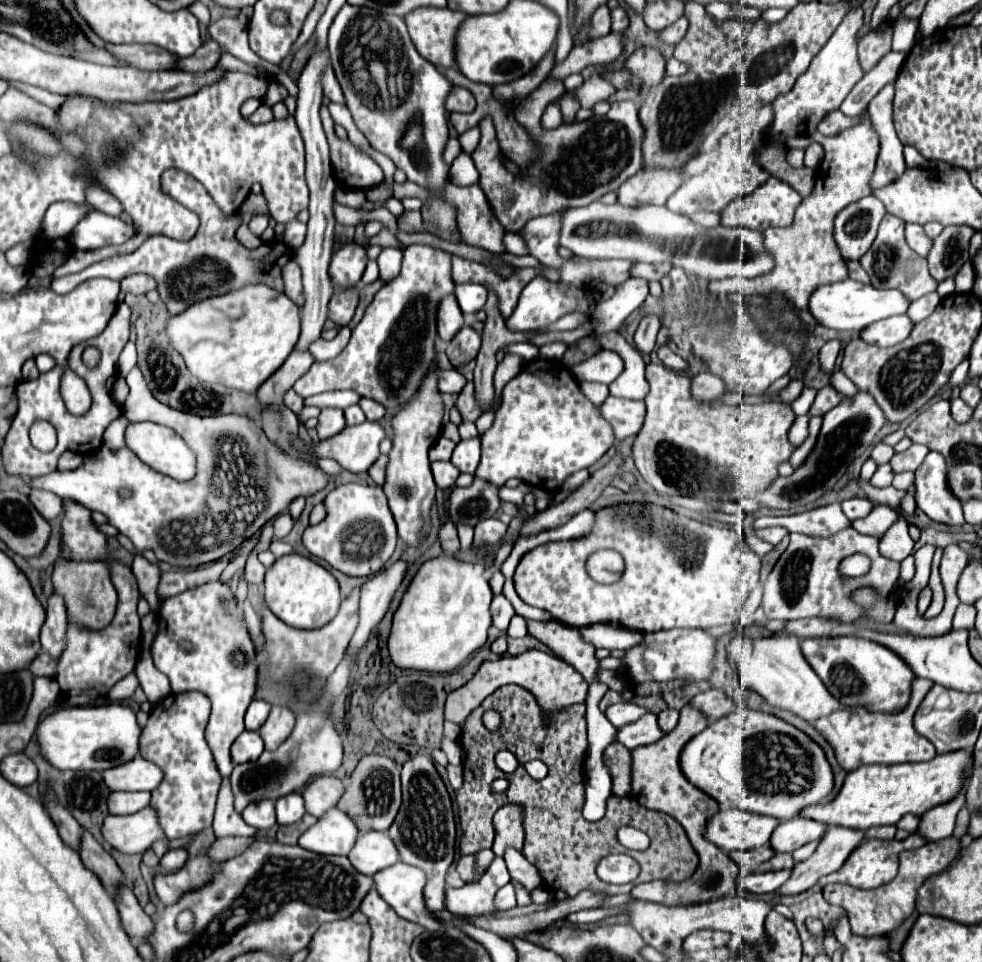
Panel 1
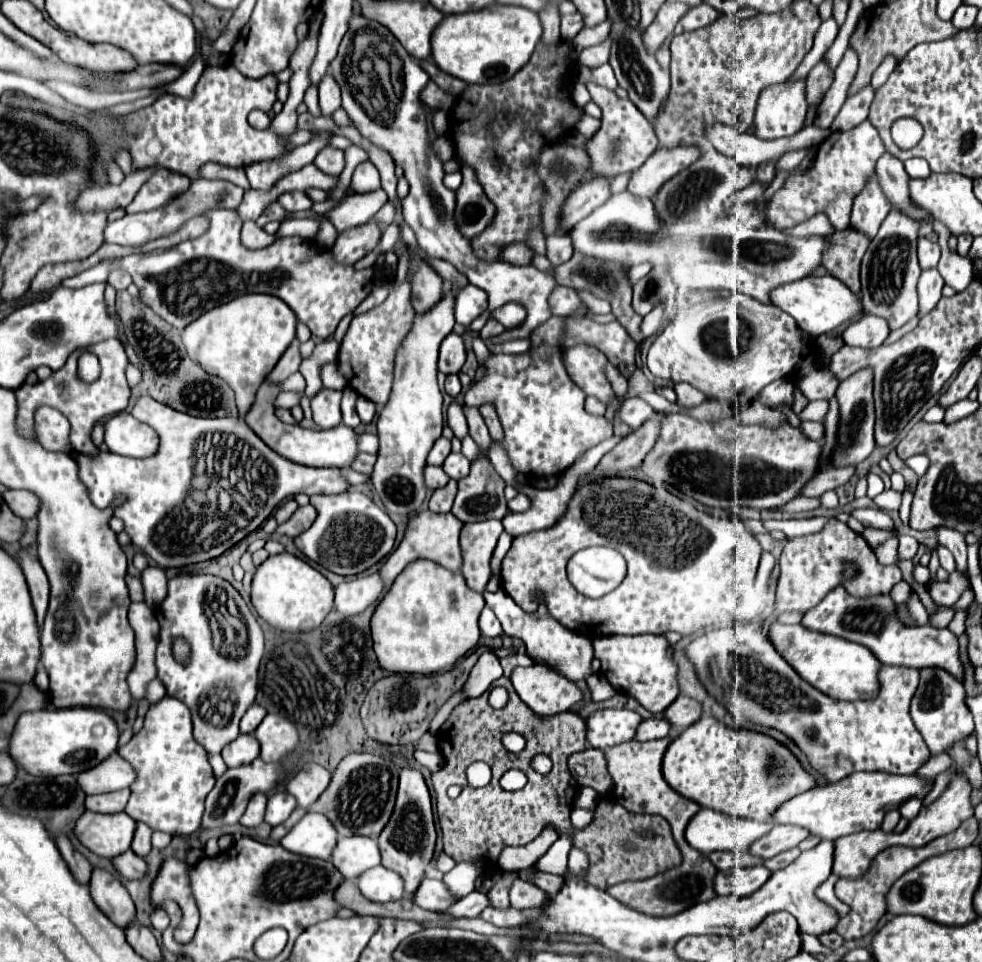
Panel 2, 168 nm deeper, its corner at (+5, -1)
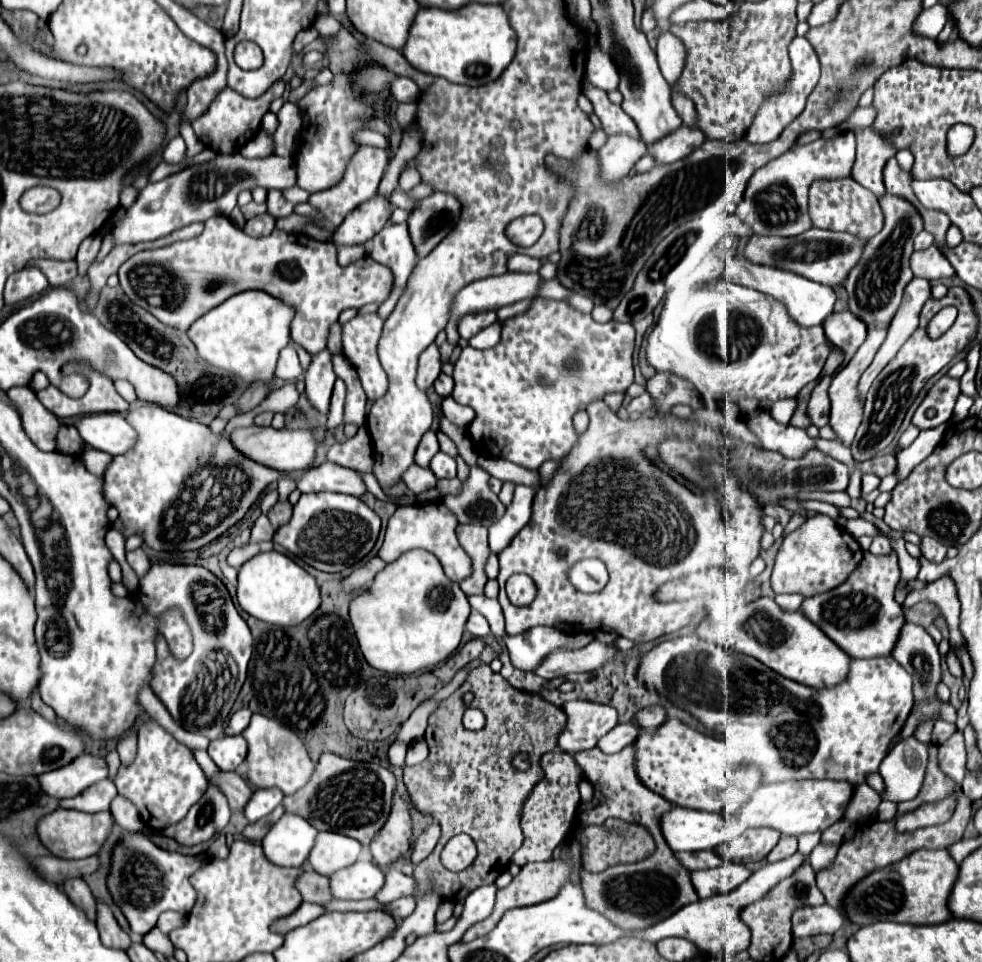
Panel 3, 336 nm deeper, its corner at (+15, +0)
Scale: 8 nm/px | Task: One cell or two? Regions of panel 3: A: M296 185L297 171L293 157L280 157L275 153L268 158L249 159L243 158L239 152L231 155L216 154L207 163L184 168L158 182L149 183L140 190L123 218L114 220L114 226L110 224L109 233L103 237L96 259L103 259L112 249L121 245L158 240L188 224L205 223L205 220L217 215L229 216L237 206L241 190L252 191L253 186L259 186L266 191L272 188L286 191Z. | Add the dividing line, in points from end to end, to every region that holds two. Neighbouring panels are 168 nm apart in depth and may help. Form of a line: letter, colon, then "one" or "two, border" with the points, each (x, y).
A: one

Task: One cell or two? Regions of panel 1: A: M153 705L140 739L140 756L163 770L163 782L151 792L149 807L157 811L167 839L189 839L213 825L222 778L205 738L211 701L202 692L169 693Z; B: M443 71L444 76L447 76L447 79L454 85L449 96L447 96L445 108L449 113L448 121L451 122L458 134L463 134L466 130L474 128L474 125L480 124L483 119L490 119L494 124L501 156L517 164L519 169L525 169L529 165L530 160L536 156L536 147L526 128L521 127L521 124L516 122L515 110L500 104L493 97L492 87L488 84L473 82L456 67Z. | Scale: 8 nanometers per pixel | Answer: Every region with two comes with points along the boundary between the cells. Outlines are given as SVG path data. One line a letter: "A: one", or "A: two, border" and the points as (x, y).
A: one
B: two, border (454, 86), (465, 87), (472, 93), (476, 103), (475, 108), (469, 112), (449, 114)

